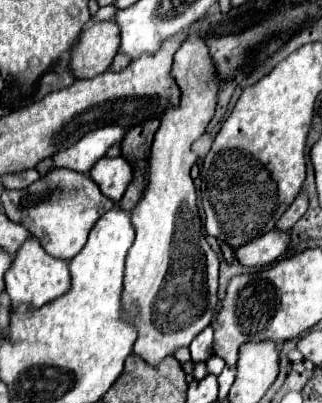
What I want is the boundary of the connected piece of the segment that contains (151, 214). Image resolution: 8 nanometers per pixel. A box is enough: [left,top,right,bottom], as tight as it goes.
[124,34,218,366]

